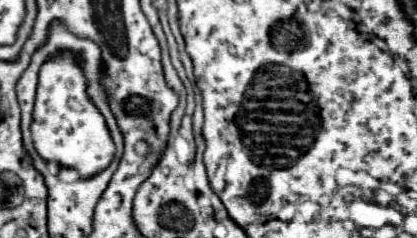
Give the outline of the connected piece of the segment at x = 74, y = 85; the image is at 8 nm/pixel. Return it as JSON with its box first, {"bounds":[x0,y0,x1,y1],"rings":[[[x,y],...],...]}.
{"bounds":[30,54,114,178],"rings":[[[58,54],[42,66],[30,132],[36,152],[46,162],[72,168],[80,174],[80,178],[100,174],[100,170],[106,170],[114,158],[114,142],[106,128],[104,116],[88,98],[82,68],[70,54]]]}

